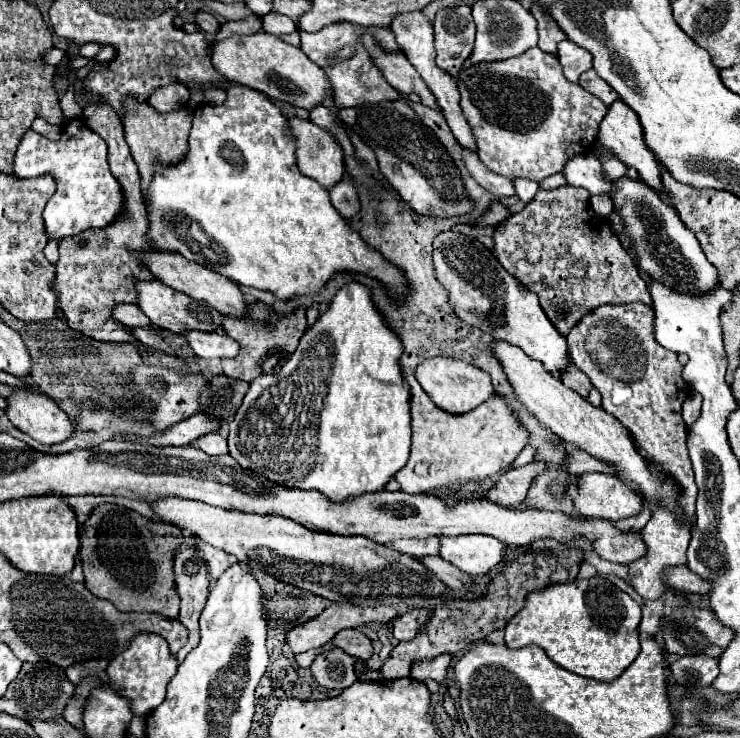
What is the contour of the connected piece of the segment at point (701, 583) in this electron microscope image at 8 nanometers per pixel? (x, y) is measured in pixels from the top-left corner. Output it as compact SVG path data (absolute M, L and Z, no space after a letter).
M674 566L664 570L662 574L666 588L678 588L684 592L692 592L692 594L708 594L710 592L710 584L706 580L702 580L700 576L696 576L694 572L690 572L686 566Z

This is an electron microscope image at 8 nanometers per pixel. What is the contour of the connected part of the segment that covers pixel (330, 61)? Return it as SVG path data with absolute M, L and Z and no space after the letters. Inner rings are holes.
M340 22L340 24L330 24L324 26L320 32L308 34L308 32L300 32L302 38L302 50L304 54L318 64L326 78L332 84L332 96L336 106L340 108L348 108L348 106L362 106L362 104L376 104L376 102L384 102L384 100L396 100L400 94L386 82L386 78L382 76L382 72L372 64L372 58L368 54L368 50L364 50L364 46L360 44L358 36L362 32L370 32L372 36L376 36L382 46L386 50L398 50L398 44L394 40L394 34L390 28L360 28L356 24L350 22ZM368 64L368 72L360 72L364 70L364 66Z

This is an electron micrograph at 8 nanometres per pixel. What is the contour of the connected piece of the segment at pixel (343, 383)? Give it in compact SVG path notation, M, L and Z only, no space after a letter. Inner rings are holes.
M348 282L344 284L336 296L332 298L332 302L328 304L328 308L324 312L320 312L318 320L304 332L304 336L300 338L300 344L296 348L294 354L288 356L288 360L284 362L284 366L280 368L280 372L276 374L264 374L258 376L252 384L248 394L244 396L242 406L236 412L236 418L232 418L228 422L230 426L230 436L228 436L228 446L230 446L230 456L246 470L252 470L272 482L278 482L282 486L290 486L290 488L316 488L320 492L324 492L330 500L334 502L342 502L348 496L358 496L362 492L376 492L382 490L386 486L386 482L408 462L408 454L410 454L410 424L412 424L412 416L410 416L410 390L406 386L406 380L402 376L402 368L400 368L400 338L396 338L396 334L392 334L392 328L388 326L388 320L380 314L378 306L372 302L372 290L360 282Z

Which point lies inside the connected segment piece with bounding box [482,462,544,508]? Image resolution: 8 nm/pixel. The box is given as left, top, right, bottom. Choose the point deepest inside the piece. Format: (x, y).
(510, 490)

